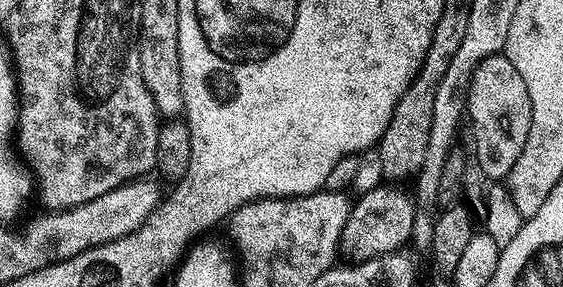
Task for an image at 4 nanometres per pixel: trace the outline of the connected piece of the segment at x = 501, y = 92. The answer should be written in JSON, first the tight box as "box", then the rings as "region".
{"box":[468,55,531,181],"region":[[[504,55],[487,57],[473,74],[469,86],[468,114],[473,115],[473,135],[477,138],[477,163],[489,181],[508,180],[523,145],[527,145],[527,133],[531,133],[531,97],[527,97],[527,84],[515,65]]]}

